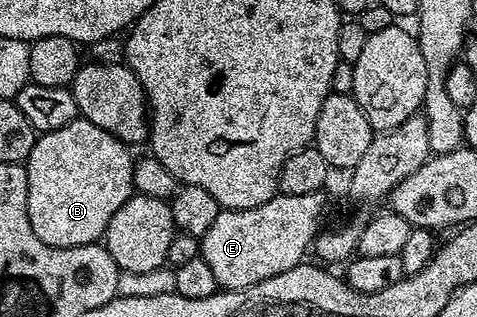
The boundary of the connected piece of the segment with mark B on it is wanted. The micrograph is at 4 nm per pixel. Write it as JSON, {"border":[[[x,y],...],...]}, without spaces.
{"border":[[[83,119],[66,123],[66,127],[58,127],[58,131],[39,134],[26,162],[28,214],[34,235],[38,235],[38,239],[50,247],[63,249],[97,244],[103,238],[110,219],[114,219],[114,211],[118,211],[118,207],[122,207],[122,203],[134,195],[132,153],[133,150],[123,141]]]}

